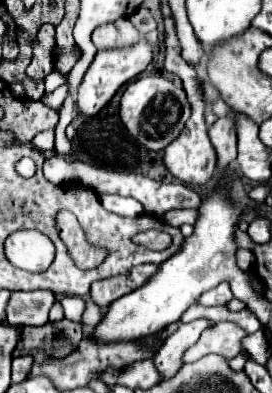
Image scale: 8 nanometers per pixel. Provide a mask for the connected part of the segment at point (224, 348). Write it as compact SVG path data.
M219 322L211 330L205 330L201 334L197 344L185 352L183 362L193 362L207 354L219 354L219 356L231 360L233 356L237 356L241 352L243 336L245 336L245 332L239 326L235 326L231 322Z

